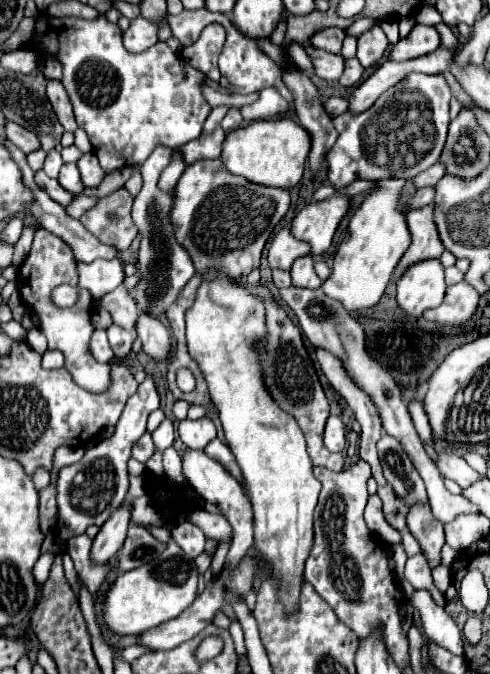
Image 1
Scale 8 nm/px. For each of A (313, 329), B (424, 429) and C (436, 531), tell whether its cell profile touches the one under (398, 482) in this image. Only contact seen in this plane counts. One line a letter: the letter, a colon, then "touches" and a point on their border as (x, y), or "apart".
A: touches (411, 462)
B: apart
C: touches (418, 502)

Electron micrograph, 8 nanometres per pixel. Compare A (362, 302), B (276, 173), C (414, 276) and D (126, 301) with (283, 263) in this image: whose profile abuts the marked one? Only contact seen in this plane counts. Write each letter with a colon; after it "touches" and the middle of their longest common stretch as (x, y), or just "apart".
A: apart
B: apart
C: apart
D: apart

